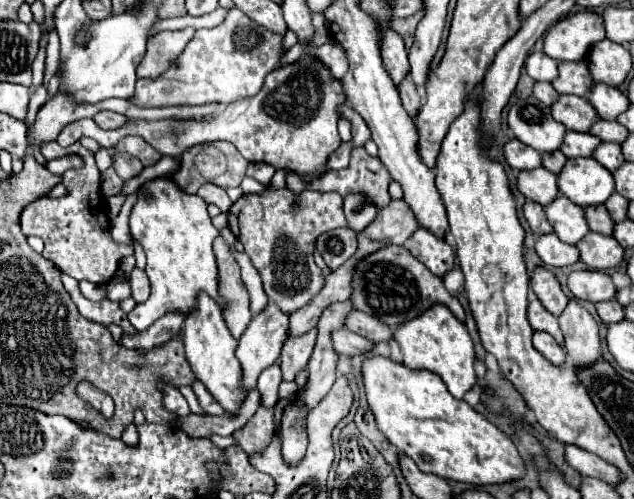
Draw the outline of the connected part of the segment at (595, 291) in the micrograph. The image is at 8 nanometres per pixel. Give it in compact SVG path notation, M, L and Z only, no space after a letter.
M584 270L584 272L572 272L568 276L568 288L572 294L580 300L590 300L590 302L604 302L604 300L614 300L616 286L606 272L598 270Z

